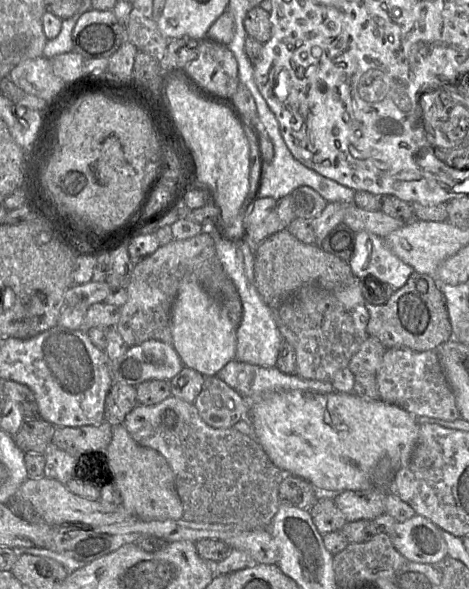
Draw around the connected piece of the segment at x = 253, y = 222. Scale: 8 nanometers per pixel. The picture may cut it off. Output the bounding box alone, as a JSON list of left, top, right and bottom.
[245,197,286,246]

